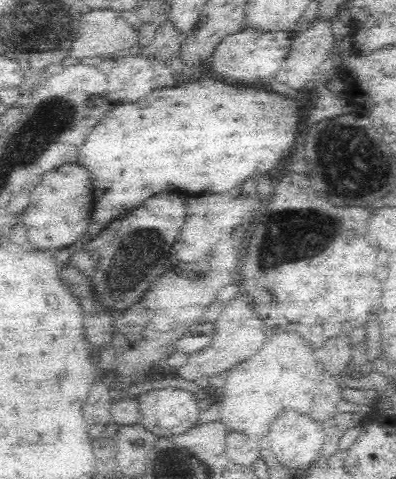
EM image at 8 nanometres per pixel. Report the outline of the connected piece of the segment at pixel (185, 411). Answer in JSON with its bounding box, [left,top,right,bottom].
[137,388,198,437]

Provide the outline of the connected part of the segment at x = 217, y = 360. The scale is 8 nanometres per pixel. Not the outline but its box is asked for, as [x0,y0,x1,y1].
[177,300,266,381]

